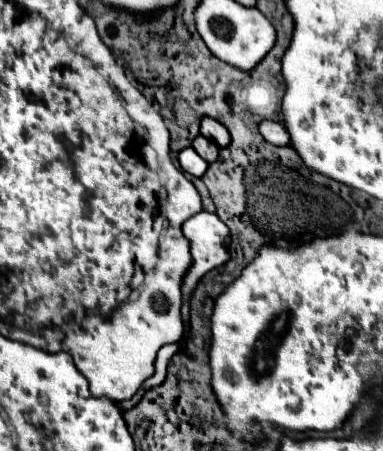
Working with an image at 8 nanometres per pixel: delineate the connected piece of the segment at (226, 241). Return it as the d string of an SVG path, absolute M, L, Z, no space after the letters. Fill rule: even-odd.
M200 210L194 216L190 216L182 224L184 236L190 240L190 252L194 258L194 264L190 272L184 278L182 294L184 294L184 306L182 306L182 316L184 322L188 324L188 300L190 292L194 290L196 282L210 272L216 266L222 266L228 262L228 246L230 246L230 230L228 226L212 212Z

